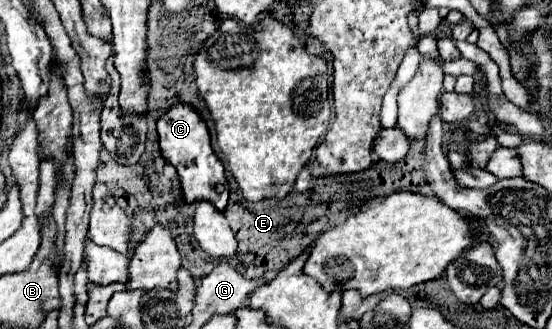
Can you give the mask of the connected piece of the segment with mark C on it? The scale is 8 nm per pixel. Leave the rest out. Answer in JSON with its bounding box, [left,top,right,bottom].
[158,103,228,211]

